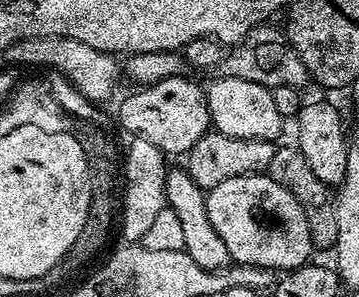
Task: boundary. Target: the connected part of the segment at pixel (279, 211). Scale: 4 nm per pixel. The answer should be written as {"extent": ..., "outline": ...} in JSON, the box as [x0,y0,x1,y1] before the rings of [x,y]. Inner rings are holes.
{"extent":[204,173,315,272],"outline":[[[268,173],[223,180],[223,184],[206,193],[204,215],[211,228],[223,236],[230,259],[243,266],[262,266],[274,272],[294,270],[310,261],[309,253],[315,250],[299,200],[287,188],[275,184]]]}

